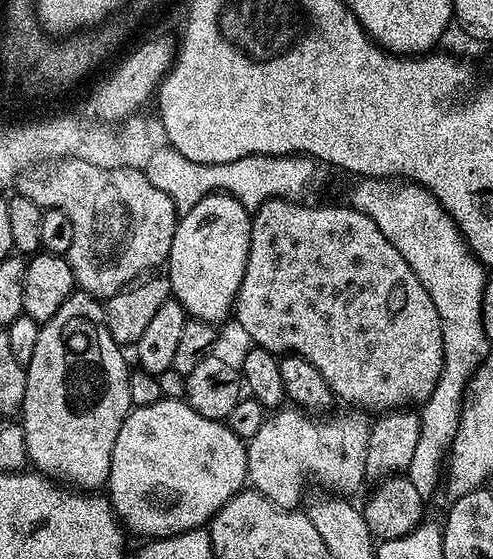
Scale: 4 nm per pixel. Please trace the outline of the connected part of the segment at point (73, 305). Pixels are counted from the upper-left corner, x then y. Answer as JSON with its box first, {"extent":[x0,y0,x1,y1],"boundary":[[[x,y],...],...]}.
{"extent":[20,290,132,490],"boundary":[[[81,290],[71,292],[64,306],[39,327],[36,351],[25,365],[26,389],[20,409],[20,425],[27,444],[26,459],[42,475],[78,490],[98,490],[105,485],[116,434],[120,434],[120,426],[124,426],[124,418],[132,407],[128,394],[131,369],[126,368],[123,349],[110,337],[105,323],[90,320],[99,308],[95,297]]]}

